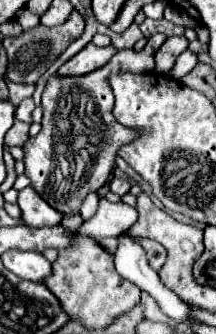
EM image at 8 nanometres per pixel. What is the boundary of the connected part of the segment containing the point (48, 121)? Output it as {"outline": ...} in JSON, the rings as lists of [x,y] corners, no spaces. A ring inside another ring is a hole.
{"outline":[[[156,33],[148,39],[142,51],[122,49],[118,51],[112,61],[104,67],[78,77],[60,79],[60,75],[52,75],[48,85],[42,93],[42,129],[36,137],[30,137],[22,151],[24,151],[24,165],[26,175],[32,181],[36,193],[50,203],[60,213],[78,213],[84,197],[90,191],[98,191],[108,181],[112,171],[112,163],[116,153],[122,145],[132,143],[138,131],[126,129],[124,125],[116,123],[112,115],[112,87],[108,83],[110,75],[116,71],[132,71],[132,73],[148,73],[154,69],[154,53],[166,41],[164,33]]]}

